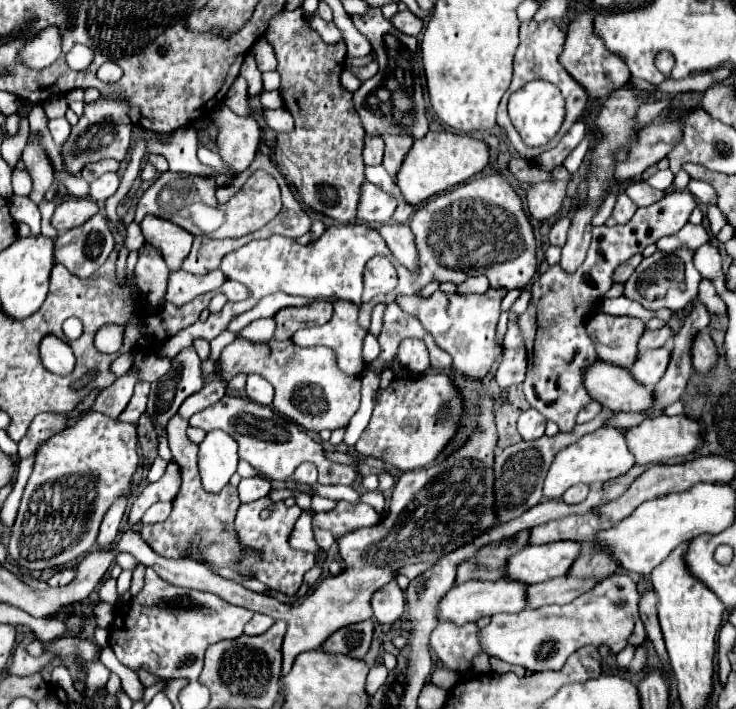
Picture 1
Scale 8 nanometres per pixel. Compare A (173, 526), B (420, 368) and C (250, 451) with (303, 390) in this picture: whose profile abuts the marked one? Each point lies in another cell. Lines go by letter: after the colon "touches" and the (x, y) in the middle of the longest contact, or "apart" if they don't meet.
A: touches (182, 416)
B: apart
C: touches (288, 418)

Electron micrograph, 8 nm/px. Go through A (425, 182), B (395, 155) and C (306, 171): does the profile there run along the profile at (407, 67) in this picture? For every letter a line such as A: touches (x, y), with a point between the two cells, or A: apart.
A: touches (423, 137)
B: touches (399, 134)
C: touches (358, 114)

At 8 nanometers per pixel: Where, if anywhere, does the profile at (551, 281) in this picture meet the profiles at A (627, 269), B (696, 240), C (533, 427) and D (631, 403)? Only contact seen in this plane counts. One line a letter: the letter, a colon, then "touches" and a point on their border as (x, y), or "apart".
A: touches (622, 264)
B: touches (673, 233)
C: touches (540, 413)
D: touches (584, 380)

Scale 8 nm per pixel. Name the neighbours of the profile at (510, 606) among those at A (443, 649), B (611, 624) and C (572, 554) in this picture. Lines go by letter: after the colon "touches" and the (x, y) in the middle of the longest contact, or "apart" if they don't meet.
A: touches (456, 622)
B: touches (509, 613)
C: touches (518, 580)

